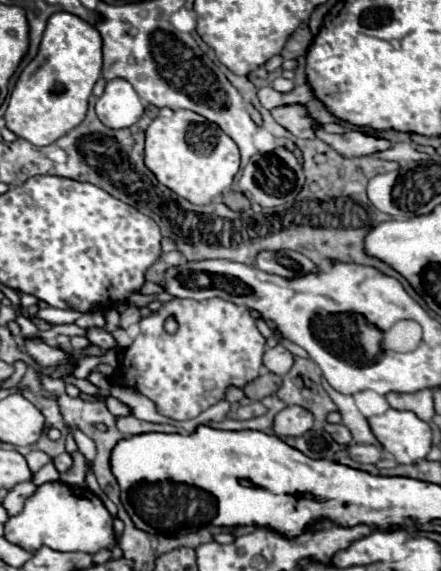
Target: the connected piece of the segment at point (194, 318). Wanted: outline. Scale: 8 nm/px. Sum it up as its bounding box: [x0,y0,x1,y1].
[113,297,267,419]

